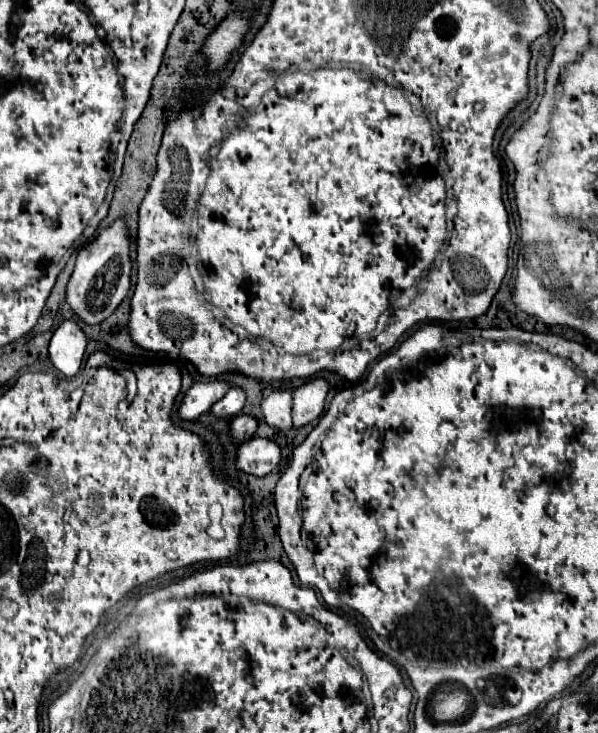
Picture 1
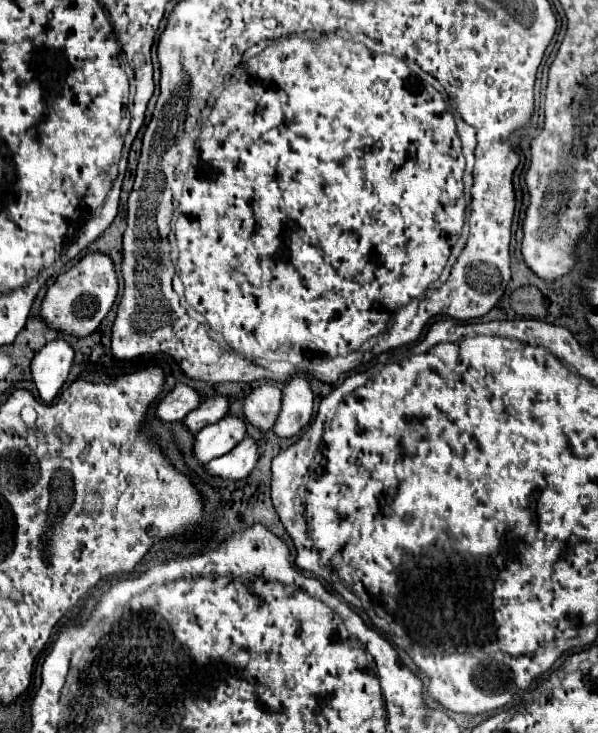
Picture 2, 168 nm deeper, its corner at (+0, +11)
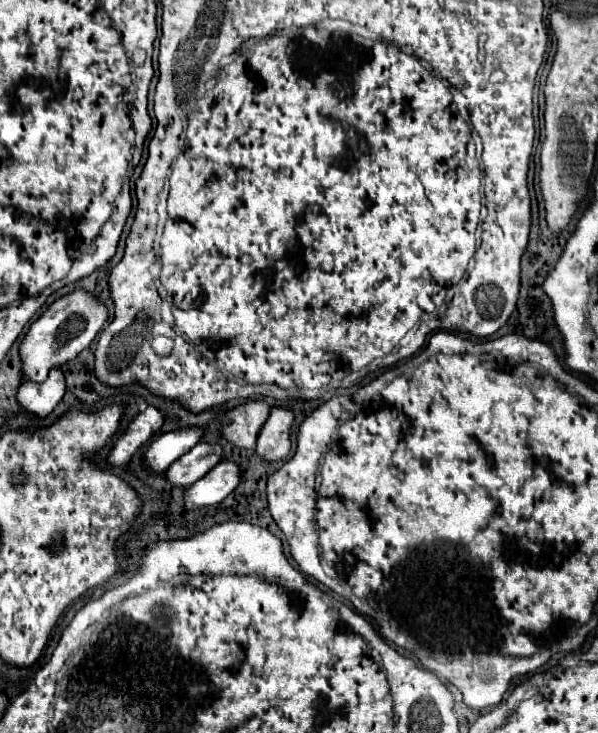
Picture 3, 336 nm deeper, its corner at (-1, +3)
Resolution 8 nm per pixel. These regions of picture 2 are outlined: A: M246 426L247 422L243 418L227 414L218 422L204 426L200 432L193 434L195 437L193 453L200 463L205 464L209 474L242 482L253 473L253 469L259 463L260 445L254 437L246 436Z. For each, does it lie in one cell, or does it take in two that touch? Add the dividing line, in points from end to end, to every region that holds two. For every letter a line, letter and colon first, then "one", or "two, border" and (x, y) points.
A: two, border (246, 436), (228, 451), (214, 457), (205, 464)

